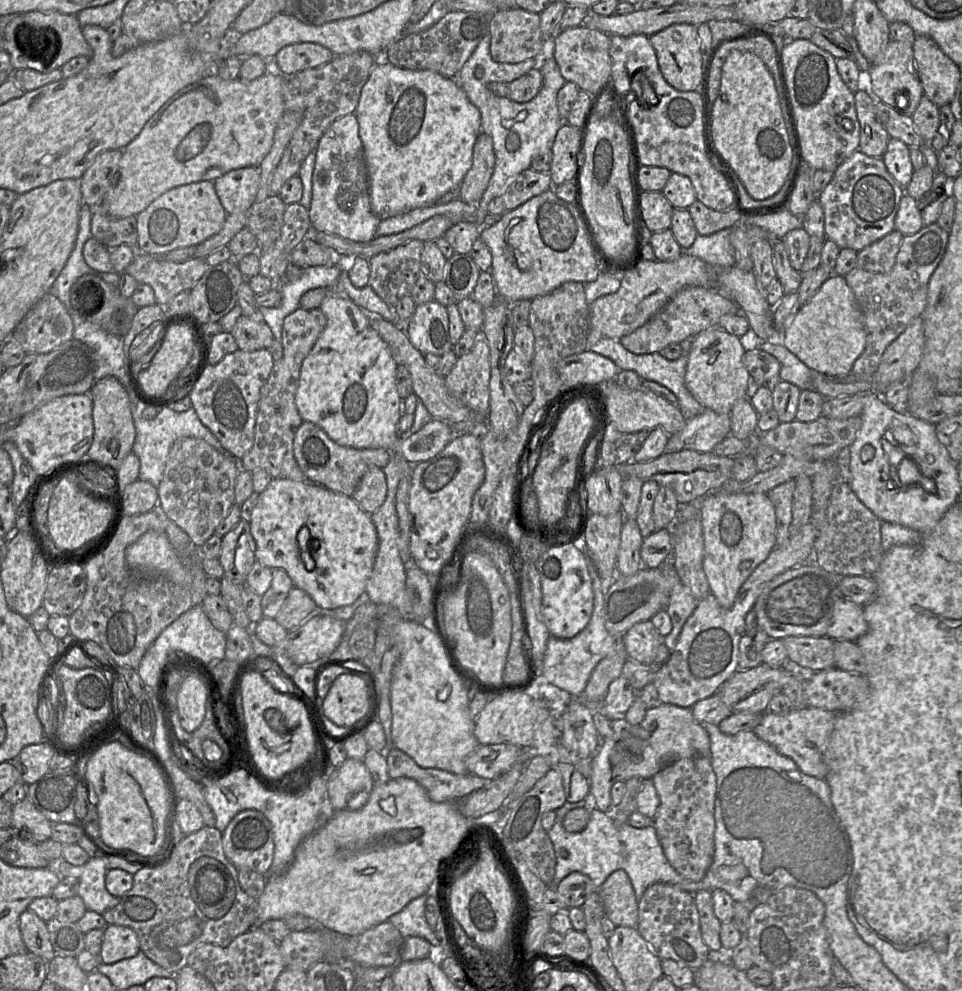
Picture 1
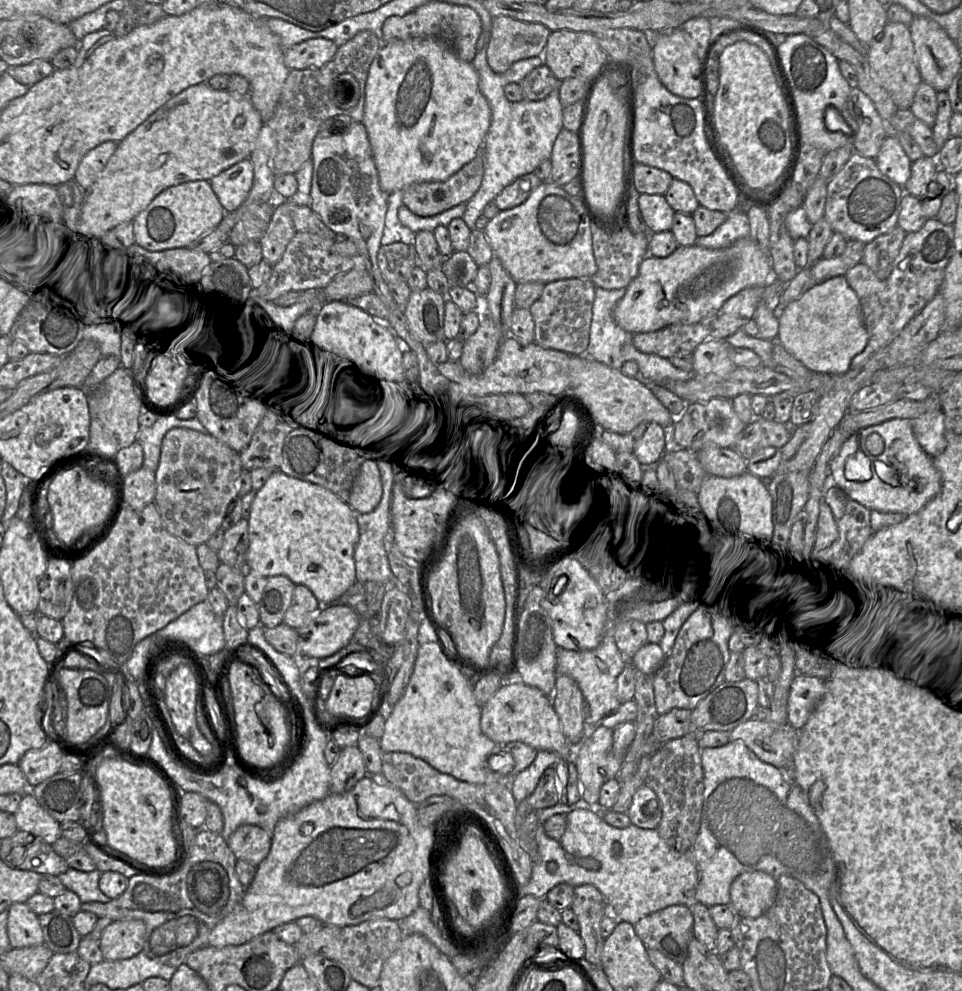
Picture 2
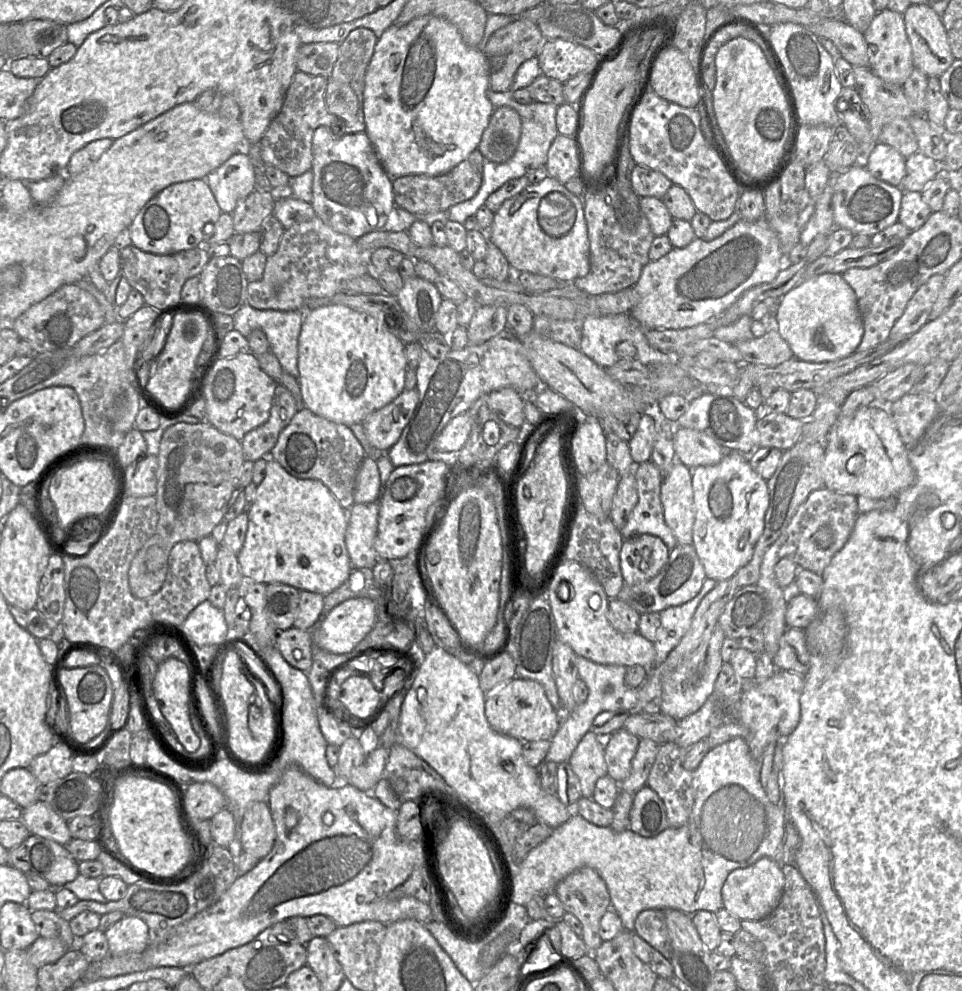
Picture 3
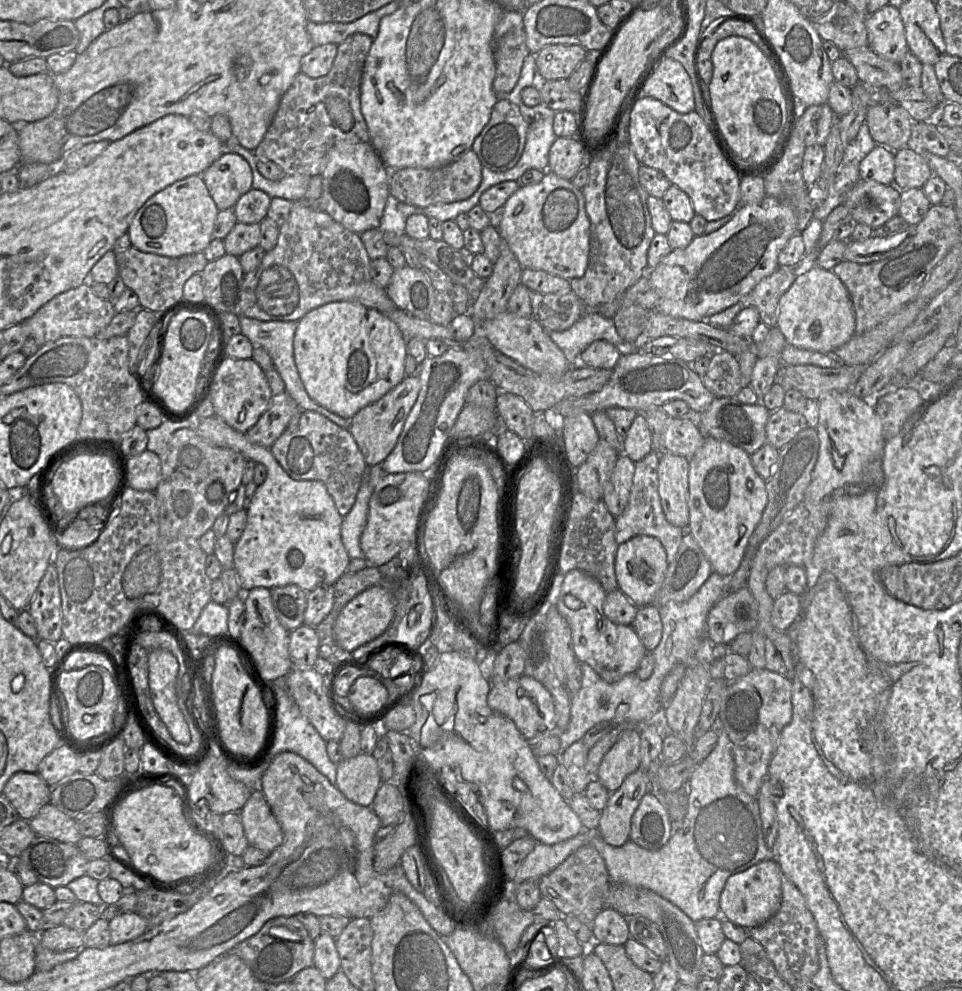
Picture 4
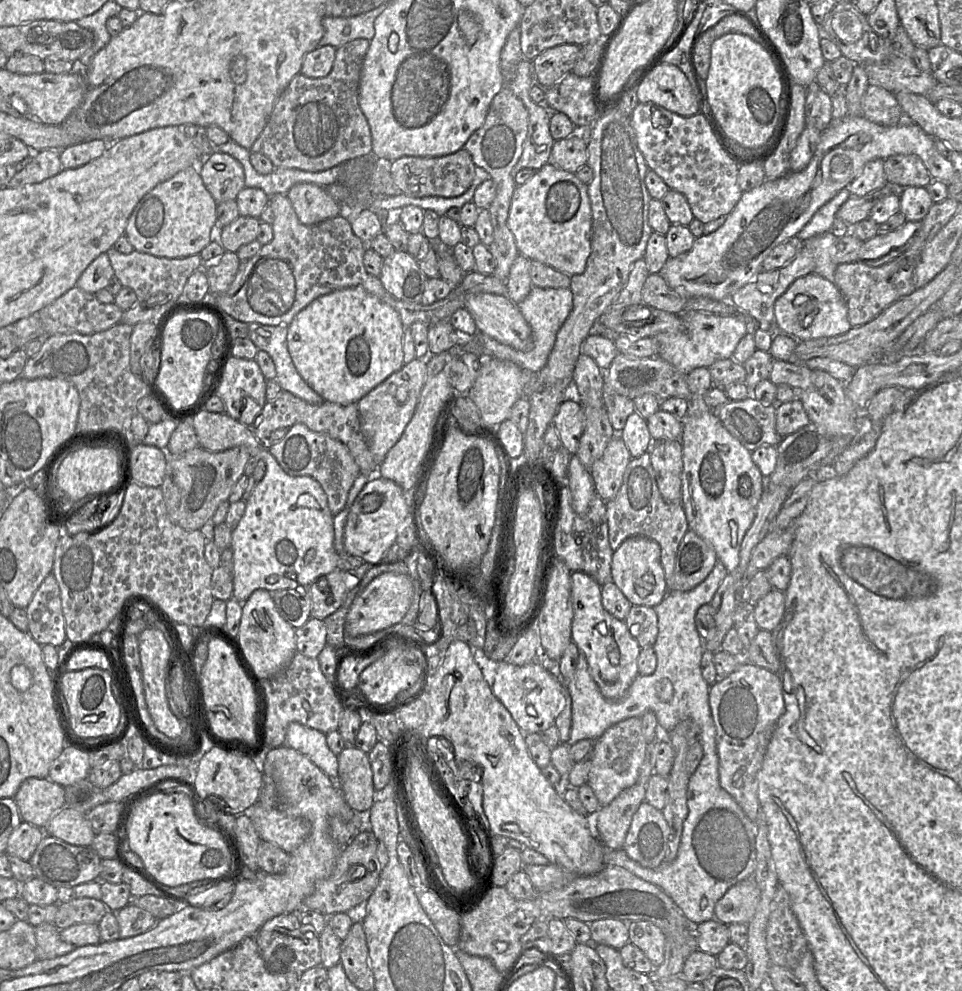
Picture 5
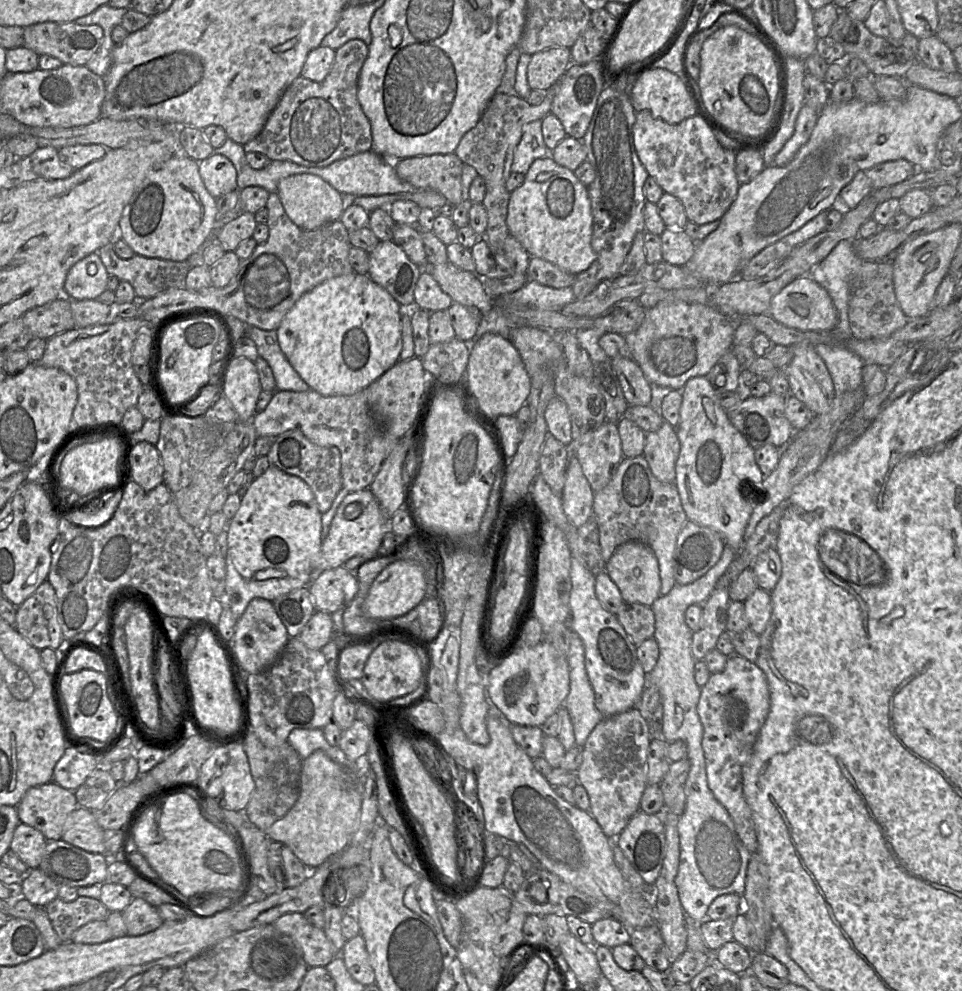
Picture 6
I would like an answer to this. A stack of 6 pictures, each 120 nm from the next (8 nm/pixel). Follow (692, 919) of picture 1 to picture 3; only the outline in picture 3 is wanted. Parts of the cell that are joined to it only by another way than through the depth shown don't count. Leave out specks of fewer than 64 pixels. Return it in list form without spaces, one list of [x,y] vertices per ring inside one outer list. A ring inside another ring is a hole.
[[[650,909],[641,911],[635,920],[634,933],[670,960],[672,947],[663,910]]]

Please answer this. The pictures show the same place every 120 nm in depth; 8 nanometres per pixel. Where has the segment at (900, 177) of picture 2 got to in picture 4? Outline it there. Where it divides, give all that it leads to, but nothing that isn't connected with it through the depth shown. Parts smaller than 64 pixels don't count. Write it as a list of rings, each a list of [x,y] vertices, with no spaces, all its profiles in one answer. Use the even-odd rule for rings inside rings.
[[[882,145],[874,149],[860,162],[860,180],[875,181],[883,185],[894,184],[895,152]]]

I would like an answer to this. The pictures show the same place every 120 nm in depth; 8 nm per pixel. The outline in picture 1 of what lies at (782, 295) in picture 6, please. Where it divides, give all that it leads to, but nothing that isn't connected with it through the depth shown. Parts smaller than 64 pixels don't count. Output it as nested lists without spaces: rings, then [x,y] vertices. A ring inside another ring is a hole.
[[[832,274],[822,284],[819,290],[807,303],[800,307],[796,315],[788,323],[782,332],[781,342],[812,371],[831,376],[843,376],[851,372],[854,362],[865,349],[866,327],[862,310],[845,277]]]

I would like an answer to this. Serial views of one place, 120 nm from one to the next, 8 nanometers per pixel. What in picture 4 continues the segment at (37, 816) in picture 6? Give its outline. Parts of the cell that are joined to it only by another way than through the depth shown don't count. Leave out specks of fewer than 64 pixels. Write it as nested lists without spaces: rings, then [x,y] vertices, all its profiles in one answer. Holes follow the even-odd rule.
[[[17,772],[4,786],[2,795],[16,809],[20,819],[29,821],[50,801],[50,786],[38,773]]]

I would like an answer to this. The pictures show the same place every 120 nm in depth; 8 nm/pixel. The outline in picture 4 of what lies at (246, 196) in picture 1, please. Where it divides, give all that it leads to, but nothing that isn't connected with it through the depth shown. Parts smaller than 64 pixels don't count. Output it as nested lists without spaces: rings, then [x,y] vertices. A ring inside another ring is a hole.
[[[230,151],[215,160],[202,177],[219,211],[233,209],[238,199],[252,189],[253,175],[249,163]]]

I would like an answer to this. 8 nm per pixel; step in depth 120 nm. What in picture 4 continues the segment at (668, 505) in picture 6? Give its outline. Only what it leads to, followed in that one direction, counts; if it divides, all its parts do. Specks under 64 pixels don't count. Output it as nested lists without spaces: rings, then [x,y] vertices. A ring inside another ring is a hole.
[[[652,451],[642,460],[635,463],[628,504],[623,513],[615,520],[615,540],[618,544],[622,544],[637,535],[655,537],[662,543],[666,552],[667,562],[670,564],[675,559],[687,531],[670,524],[664,515],[659,496],[659,459],[660,454]]]

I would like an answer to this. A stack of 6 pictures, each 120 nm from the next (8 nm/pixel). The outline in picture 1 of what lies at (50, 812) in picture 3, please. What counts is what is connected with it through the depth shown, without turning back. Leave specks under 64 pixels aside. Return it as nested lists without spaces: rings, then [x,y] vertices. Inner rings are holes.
[[[26,798],[12,806],[11,827],[27,829],[37,843],[51,838],[52,823]]]

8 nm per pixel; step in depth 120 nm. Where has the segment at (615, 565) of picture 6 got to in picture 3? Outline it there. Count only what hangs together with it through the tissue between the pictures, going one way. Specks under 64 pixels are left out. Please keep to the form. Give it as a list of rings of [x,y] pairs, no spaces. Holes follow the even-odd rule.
[[[643,534],[625,539],[620,551],[620,569],[626,586],[645,583],[664,567],[671,551],[657,536]]]

